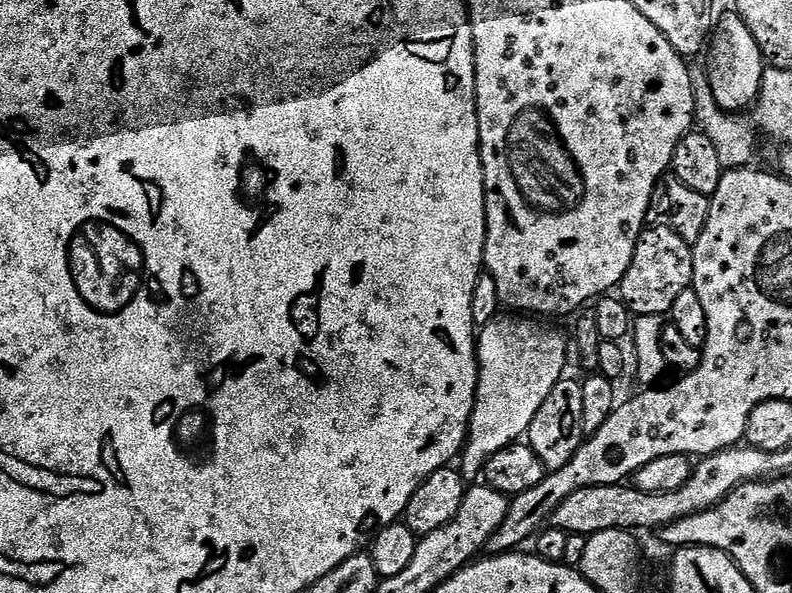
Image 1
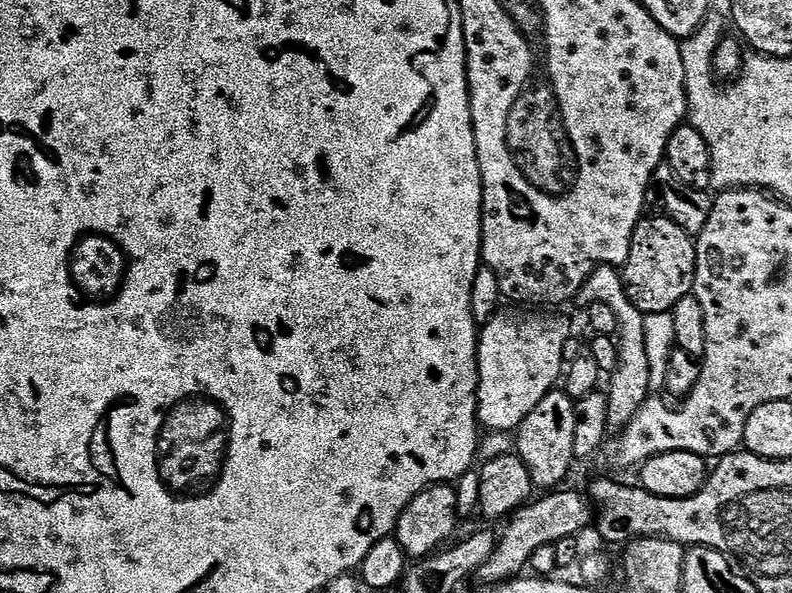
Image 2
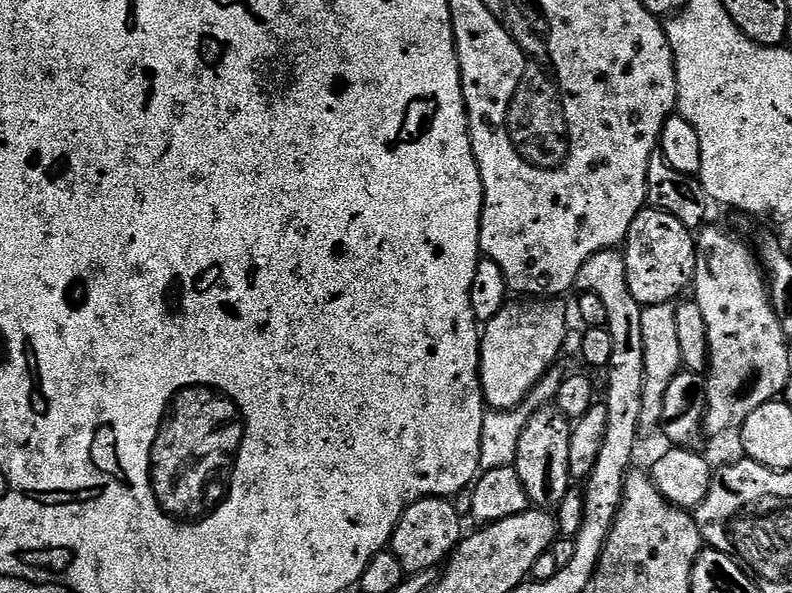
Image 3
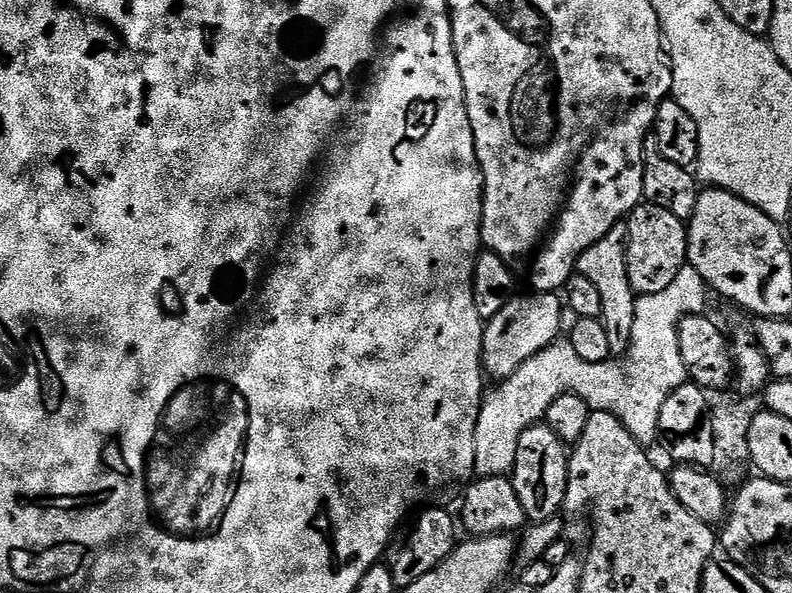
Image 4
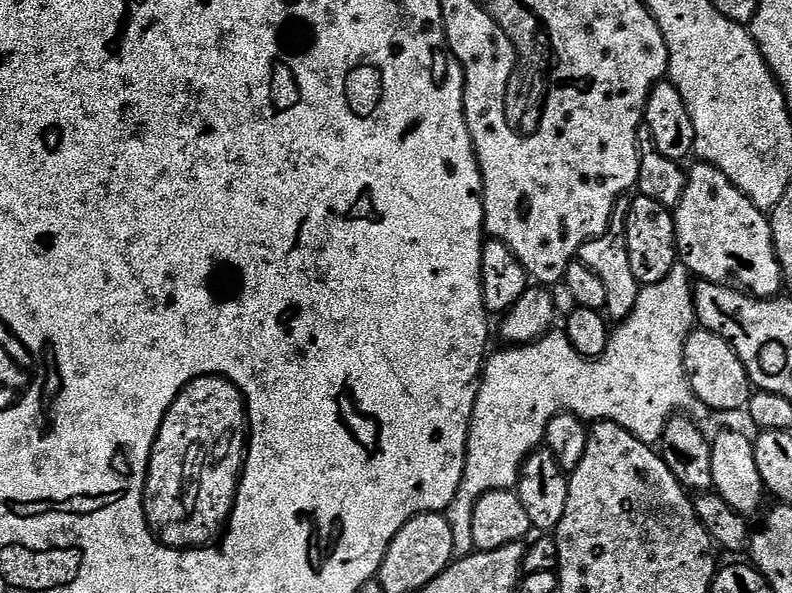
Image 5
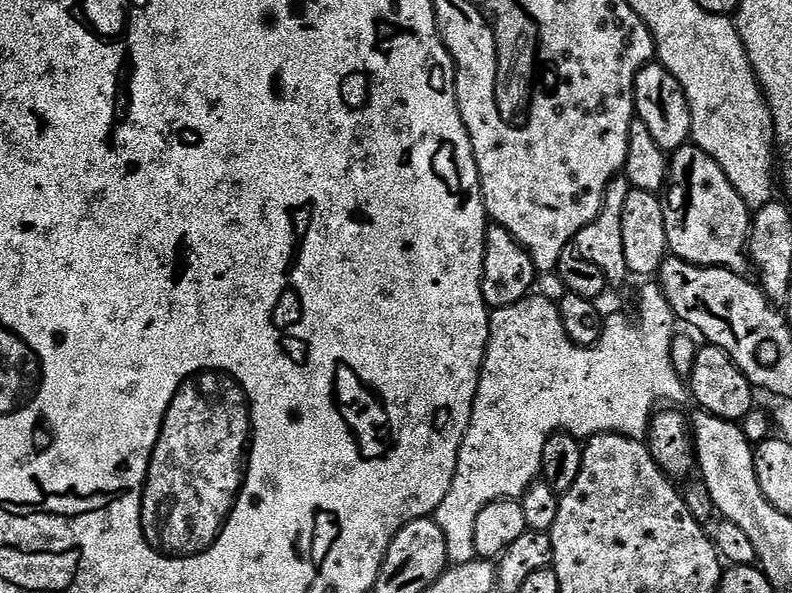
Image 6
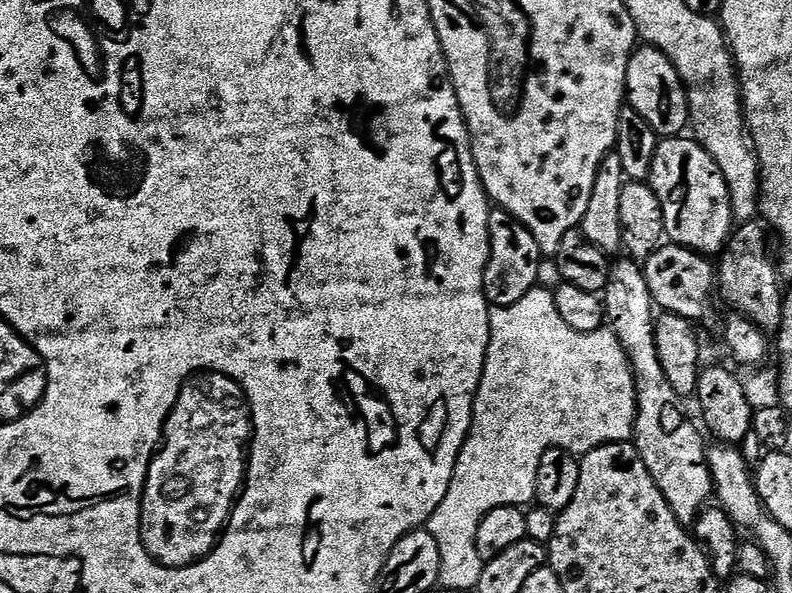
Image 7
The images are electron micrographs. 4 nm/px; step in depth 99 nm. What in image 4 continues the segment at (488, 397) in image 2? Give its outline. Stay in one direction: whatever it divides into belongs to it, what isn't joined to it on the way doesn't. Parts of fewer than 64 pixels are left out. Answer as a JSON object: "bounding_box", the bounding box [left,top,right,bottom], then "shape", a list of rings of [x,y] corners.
{"bounding_box":[483,292,564,378],"shape":[[[536,292],[524,296],[518,294],[494,318],[487,321],[484,330],[483,367],[489,377],[503,378],[509,376],[522,362],[534,358],[542,350],[561,339],[559,318],[562,317],[564,304],[561,297],[554,292]]]}

